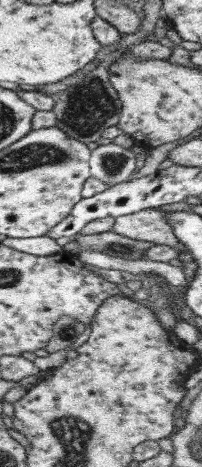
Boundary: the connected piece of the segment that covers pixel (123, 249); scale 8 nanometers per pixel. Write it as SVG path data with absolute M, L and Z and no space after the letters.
M111 231L77 236L76 242L79 245L79 251L93 249L130 262L145 259L143 250L154 245L147 241L132 240Z

